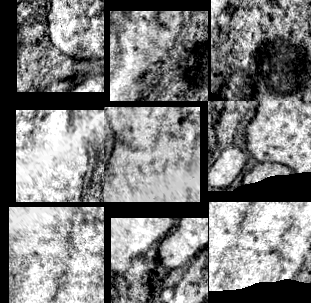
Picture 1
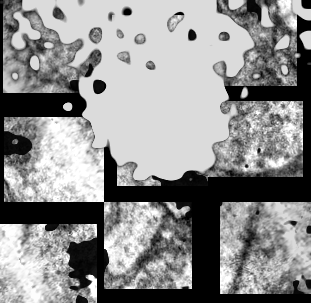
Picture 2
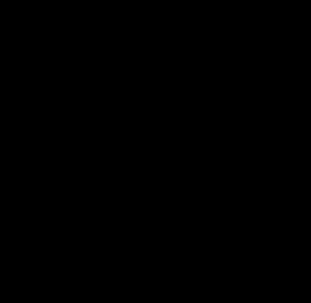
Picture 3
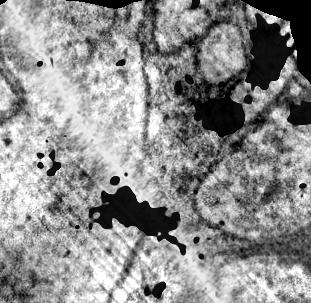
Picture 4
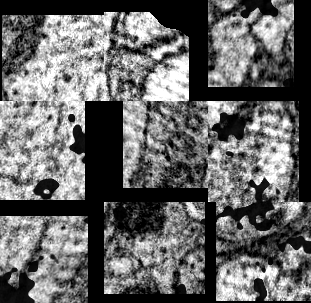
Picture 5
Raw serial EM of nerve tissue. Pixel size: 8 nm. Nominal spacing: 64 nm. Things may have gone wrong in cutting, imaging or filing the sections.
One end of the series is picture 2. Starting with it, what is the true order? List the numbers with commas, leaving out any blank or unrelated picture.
2, 4, 5, 1

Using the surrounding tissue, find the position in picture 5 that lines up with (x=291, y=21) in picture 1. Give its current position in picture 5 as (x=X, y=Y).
(x=149, y=277)

